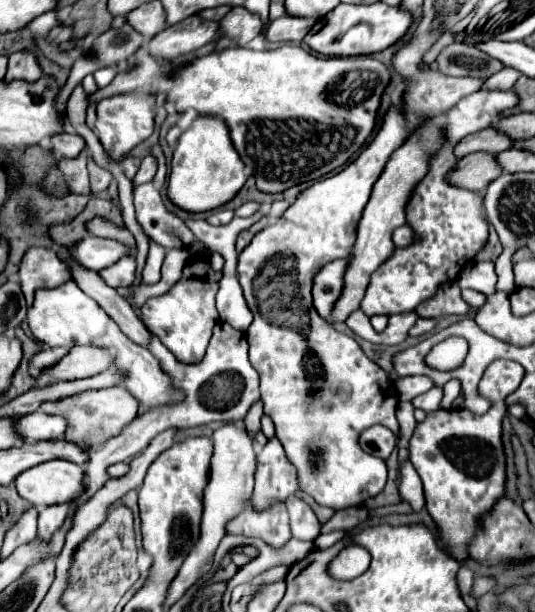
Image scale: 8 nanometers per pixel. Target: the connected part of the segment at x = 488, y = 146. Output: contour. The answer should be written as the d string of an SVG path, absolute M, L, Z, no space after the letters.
M485 128L481 132L469 134L463 140L459 140L453 148L455 158L465 158L471 152L487 152L487 154L499 154L503 150L509 150L513 146L513 140L509 140L505 134L499 134L493 128Z

